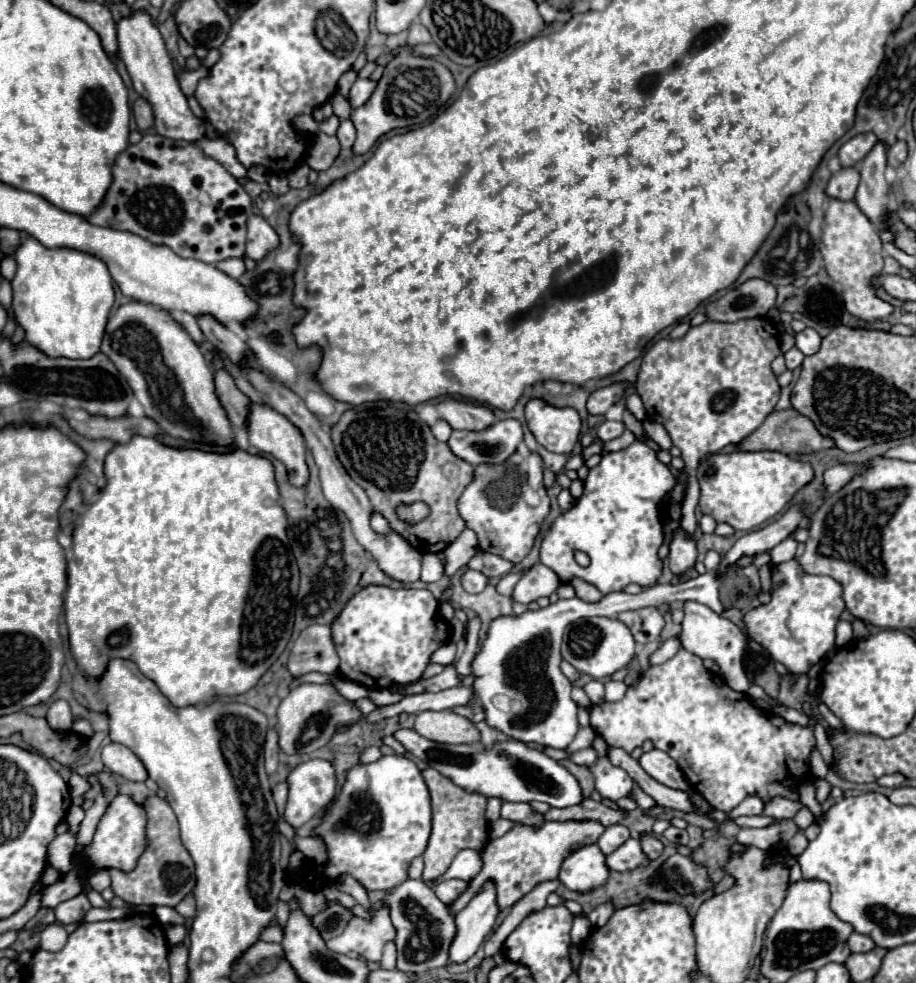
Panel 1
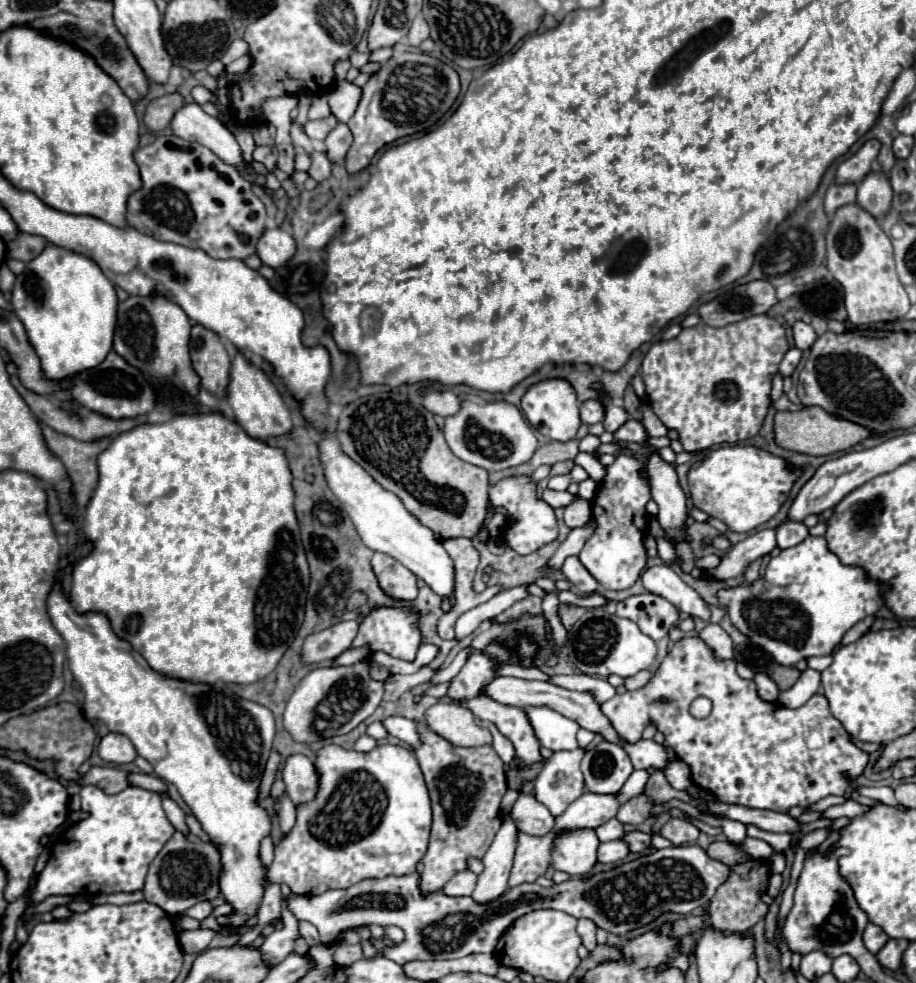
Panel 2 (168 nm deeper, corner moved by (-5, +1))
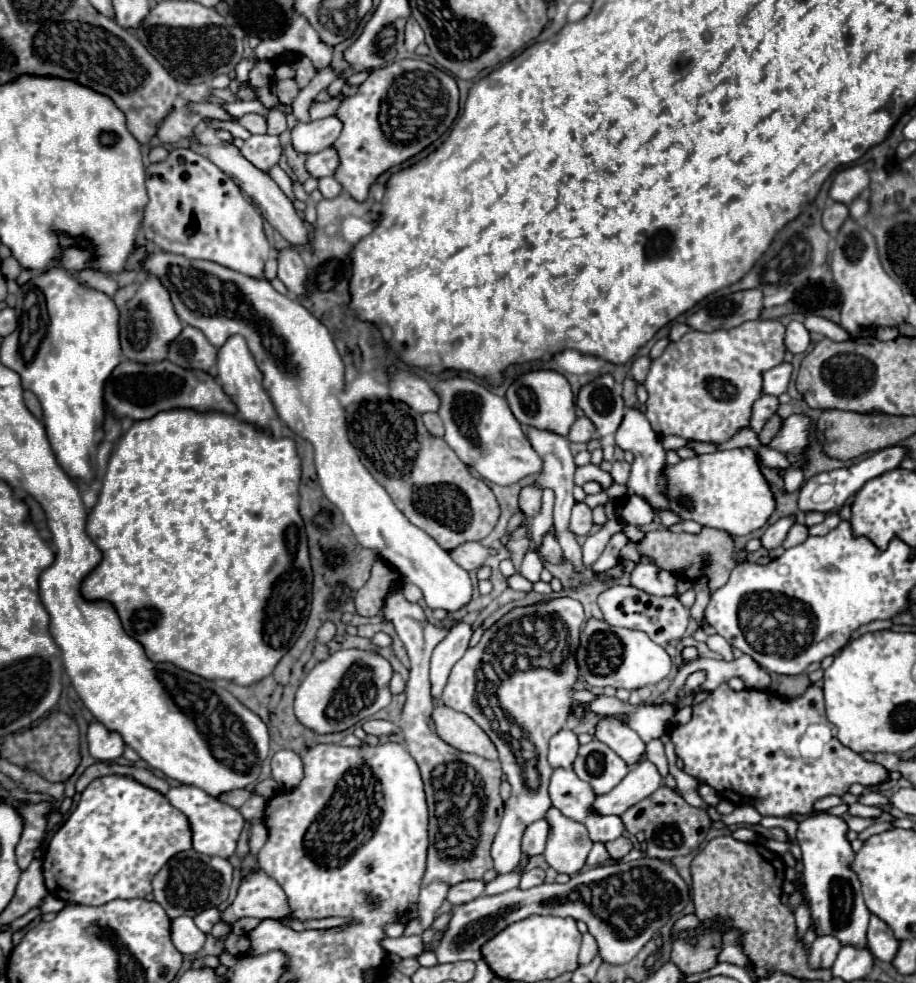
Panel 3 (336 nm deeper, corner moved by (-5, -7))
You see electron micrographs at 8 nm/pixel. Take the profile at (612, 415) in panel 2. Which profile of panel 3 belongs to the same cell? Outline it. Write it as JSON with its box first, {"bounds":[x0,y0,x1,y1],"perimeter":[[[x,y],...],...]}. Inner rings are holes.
{"bounds":[576,373,624,437],"perimeter":[[[604,373],[578,391],[576,405],[582,407],[600,437],[612,435],[620,427],[624,415],[622,385],[616,383],[612,375]]]}

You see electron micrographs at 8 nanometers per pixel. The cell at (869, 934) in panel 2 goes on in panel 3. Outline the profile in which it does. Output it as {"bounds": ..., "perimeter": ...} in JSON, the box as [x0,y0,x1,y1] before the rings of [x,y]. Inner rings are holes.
{"bounds":[870,915,900,961],"perimeter":[[[876,915],[870,917],[870,951],[880,961],[892,961],[896,957],[900,941],[894,937],[894,931]]]}

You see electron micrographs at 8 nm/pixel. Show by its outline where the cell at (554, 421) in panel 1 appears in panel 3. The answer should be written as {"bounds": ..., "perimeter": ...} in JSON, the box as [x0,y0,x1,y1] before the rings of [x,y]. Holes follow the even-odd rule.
{"bounds":[506,369,576,437],"perimeter":[[[542,369],[542,371],[530,371],[520,375],[516,381],[510,383],[510,387],[506,389],[506,401],[514,413],[514,417],[526,425],[526,427],[538,427],[538,429],[546,429],[546,431],[554,431],[562,437],[568,435],[574,419],[576,419],[576,411],[574,411],[574,397],[572,397],[572,389],[570,383],[566,381],[564,375],[560,375],[558,371],[552,369]]]}

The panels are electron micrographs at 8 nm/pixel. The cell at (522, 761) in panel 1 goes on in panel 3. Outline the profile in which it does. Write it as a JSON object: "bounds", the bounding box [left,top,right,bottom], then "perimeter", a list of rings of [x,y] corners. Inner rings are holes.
{"bounds":[362,719,398,735],"perimeter":[[[368,719],[362,723],[362,729],[370,735],[390,735],[390,733],[398,733],[398,727],[390,721],[376,721],[376,719]]]}

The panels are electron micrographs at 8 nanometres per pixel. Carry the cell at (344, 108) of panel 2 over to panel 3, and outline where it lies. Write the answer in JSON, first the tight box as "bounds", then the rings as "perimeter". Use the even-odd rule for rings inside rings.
{"bounds":[290,117,342,155],"perimeter":[[[326,117],[326,119],[310,121],[310,123],[298,123],[296,127],[290,129],[292,147],[298,153],[312,155],[330,147],[338,139],[340,131],[342,131],[342,123],[336,117]]]}

